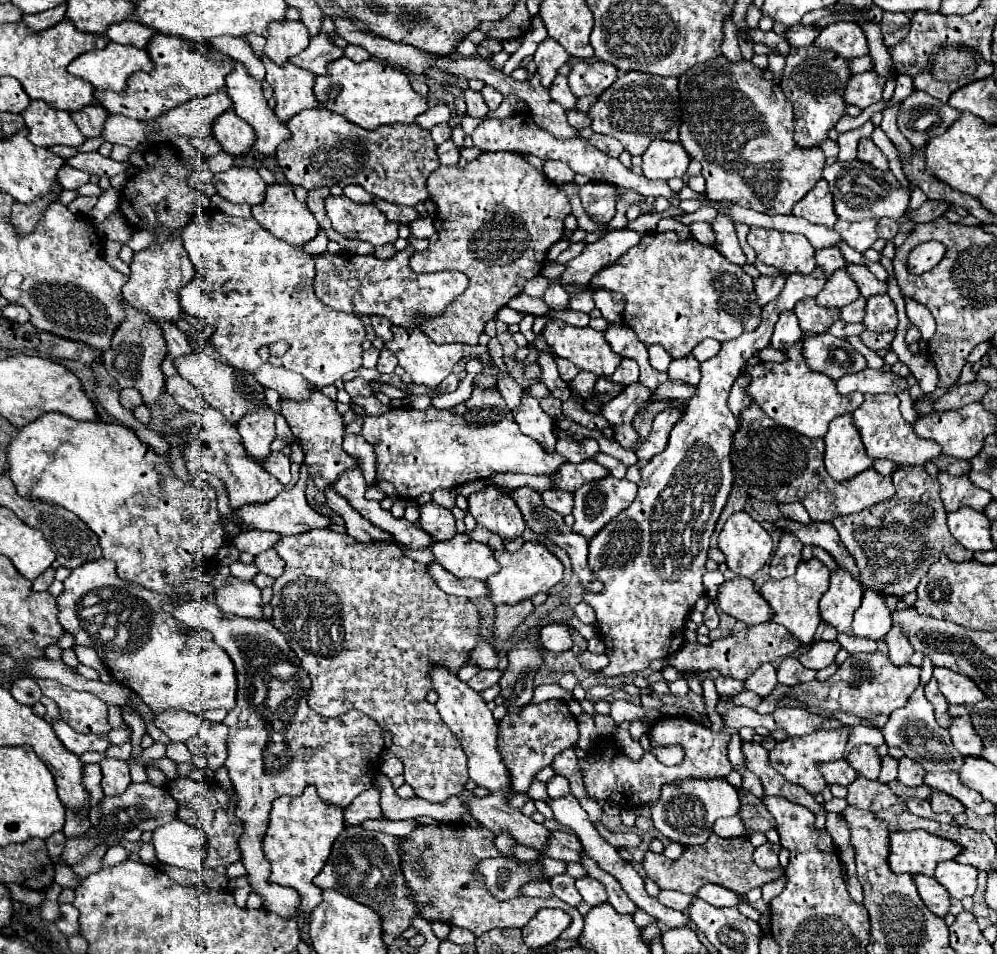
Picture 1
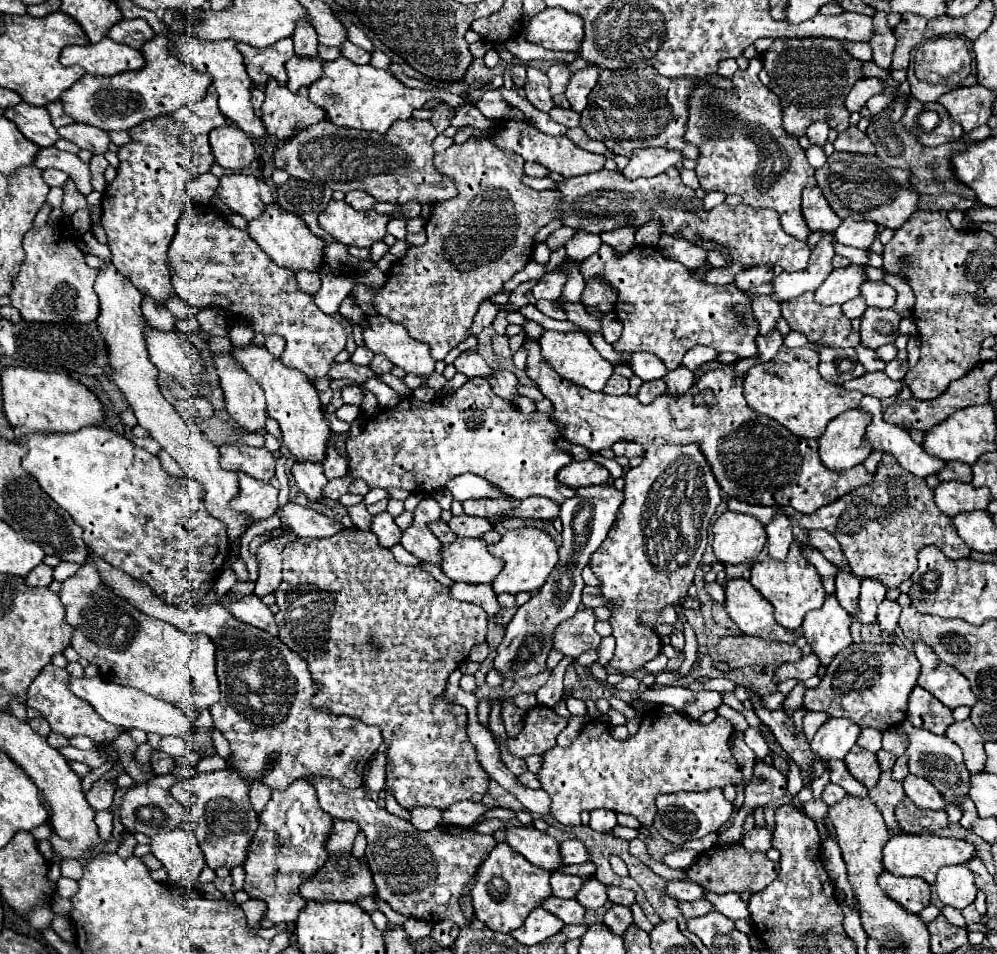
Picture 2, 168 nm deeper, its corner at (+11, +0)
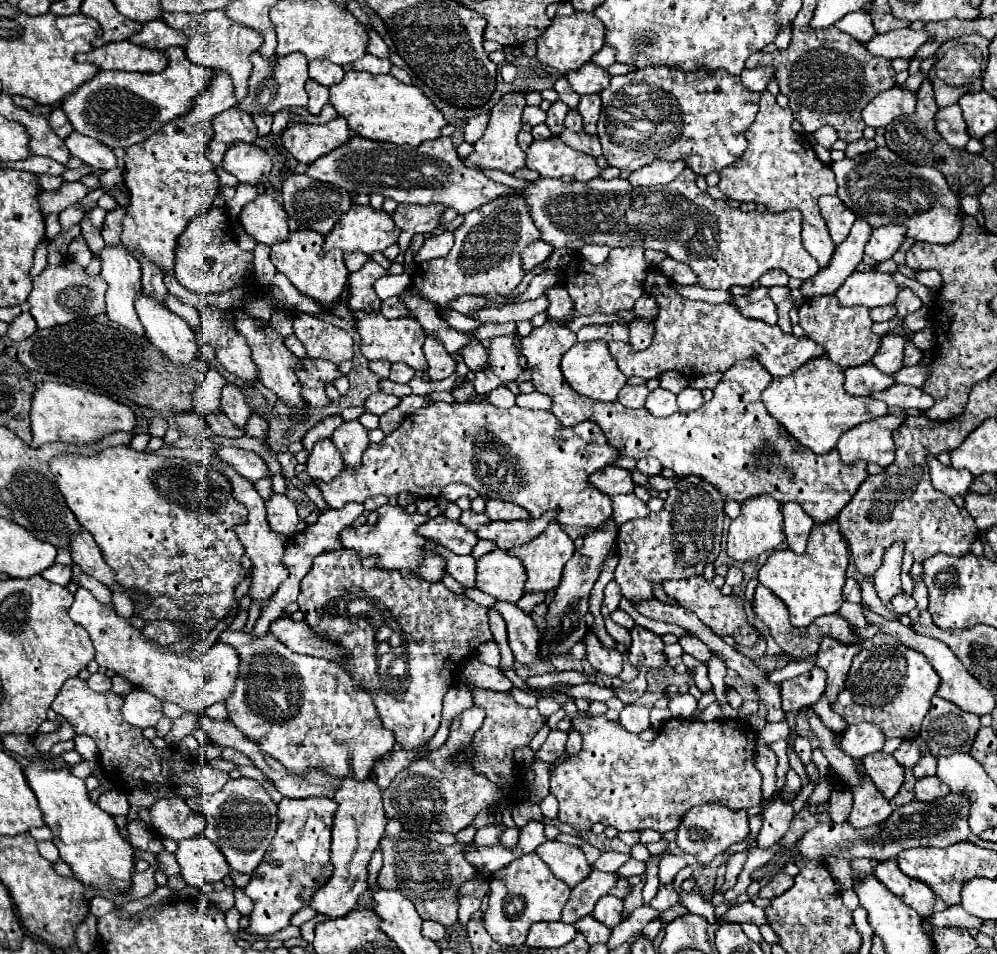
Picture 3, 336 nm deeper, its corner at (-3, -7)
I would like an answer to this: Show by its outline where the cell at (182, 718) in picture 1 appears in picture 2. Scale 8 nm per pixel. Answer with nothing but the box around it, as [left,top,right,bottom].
[68,675,192,741]

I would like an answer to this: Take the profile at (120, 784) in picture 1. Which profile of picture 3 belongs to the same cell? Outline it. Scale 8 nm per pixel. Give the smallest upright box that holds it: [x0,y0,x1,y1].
[98,792,128,816]

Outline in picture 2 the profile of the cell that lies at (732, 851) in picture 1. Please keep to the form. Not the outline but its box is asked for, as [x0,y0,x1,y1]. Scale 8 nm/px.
[684,843,780,893]

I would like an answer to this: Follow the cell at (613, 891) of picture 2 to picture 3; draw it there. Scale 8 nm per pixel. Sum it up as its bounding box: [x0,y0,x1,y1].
[660,854,686,884]

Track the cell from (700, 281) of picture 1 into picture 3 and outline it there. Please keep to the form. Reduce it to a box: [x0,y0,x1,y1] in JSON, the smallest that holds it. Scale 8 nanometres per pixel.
[610,268,824,380]

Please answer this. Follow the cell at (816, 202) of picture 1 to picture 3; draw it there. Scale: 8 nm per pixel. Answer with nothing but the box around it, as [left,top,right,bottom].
[820,196,854,244]

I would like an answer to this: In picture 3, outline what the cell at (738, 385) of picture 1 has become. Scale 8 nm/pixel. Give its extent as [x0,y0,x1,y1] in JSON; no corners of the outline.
[768,286,794,332]

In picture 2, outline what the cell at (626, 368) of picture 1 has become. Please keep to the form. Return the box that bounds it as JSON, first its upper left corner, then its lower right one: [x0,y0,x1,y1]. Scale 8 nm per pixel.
[604,373,628,395]

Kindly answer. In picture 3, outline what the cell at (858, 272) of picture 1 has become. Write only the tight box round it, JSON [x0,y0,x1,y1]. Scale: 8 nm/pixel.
[896,288,922,320]

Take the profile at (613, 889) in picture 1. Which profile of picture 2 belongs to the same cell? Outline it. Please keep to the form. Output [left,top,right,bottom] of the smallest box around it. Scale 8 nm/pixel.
[604,905,632,935]

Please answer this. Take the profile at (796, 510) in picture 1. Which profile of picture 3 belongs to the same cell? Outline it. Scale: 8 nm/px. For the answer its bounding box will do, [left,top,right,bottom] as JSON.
[860,582,898,620]

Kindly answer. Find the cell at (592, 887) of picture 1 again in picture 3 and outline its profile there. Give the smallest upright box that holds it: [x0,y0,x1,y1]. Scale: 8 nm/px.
[592,896,622,928]

